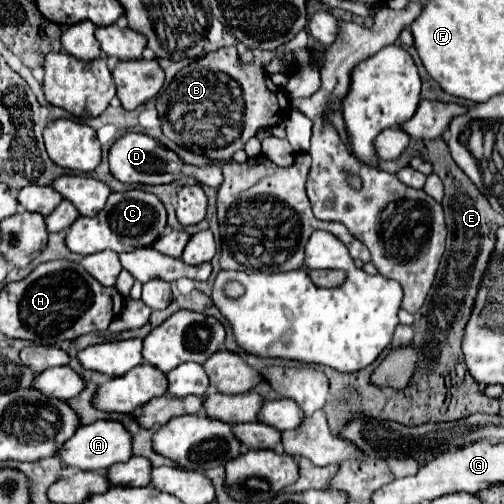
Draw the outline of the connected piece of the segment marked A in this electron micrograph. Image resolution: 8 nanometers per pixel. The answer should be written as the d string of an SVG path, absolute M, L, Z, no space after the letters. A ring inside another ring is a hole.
M96 421L90 425L82 425L58 451L62 461L70 467L82 469L82 471L108 471L114 463L126 461L132 457L132 435L120 421Z

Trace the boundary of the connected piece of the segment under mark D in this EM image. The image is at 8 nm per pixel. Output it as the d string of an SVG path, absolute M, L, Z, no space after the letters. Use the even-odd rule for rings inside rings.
M126 133L110 149L110 171L122 183L144 183L144 185L164 185L184 177L194 177L198 183L208 187L220 187L222 169L216 167L196 167L182 161L172 149L162 145L158 139L152 139L142 133Z

